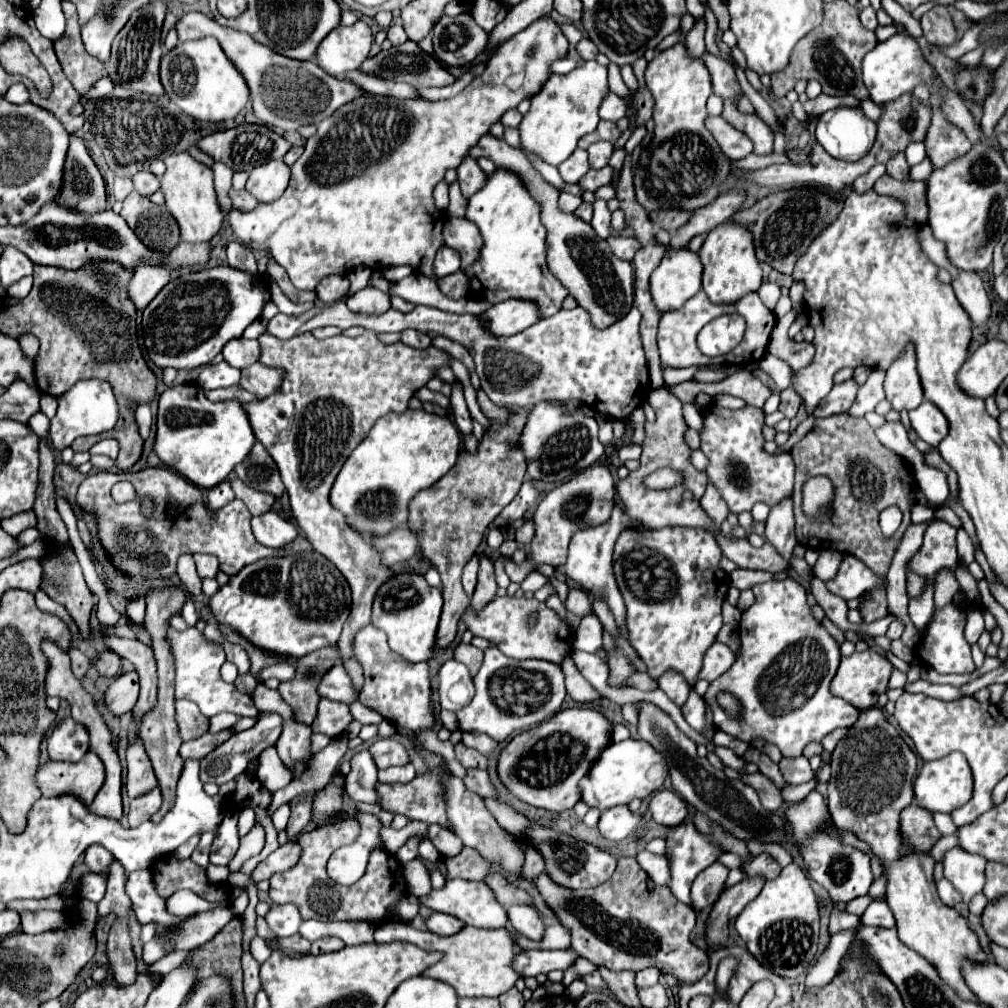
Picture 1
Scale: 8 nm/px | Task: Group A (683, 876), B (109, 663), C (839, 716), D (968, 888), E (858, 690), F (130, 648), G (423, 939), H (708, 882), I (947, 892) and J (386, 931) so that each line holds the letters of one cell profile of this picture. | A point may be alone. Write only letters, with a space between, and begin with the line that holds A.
A
B
C
D
E
F
G J
H
I

